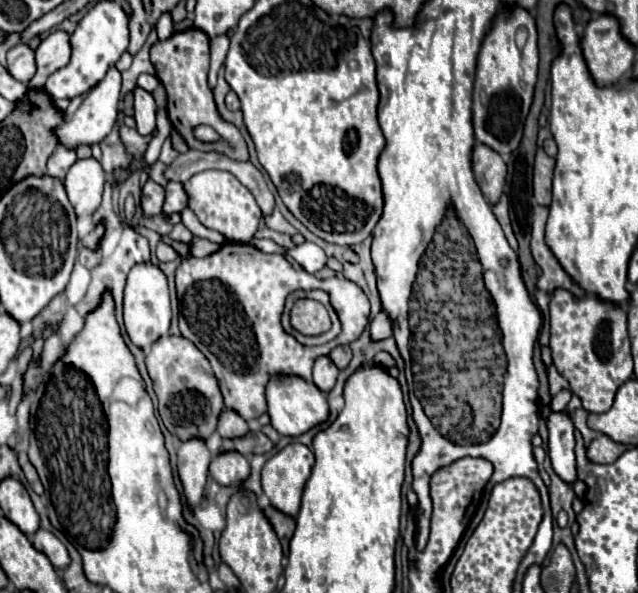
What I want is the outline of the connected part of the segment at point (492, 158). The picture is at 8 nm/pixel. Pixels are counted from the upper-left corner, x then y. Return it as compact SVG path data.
M477 143L473 147L473 173L487 201L495 205L503 193L507 175L507 167L499 153L495 153L491 147Z

